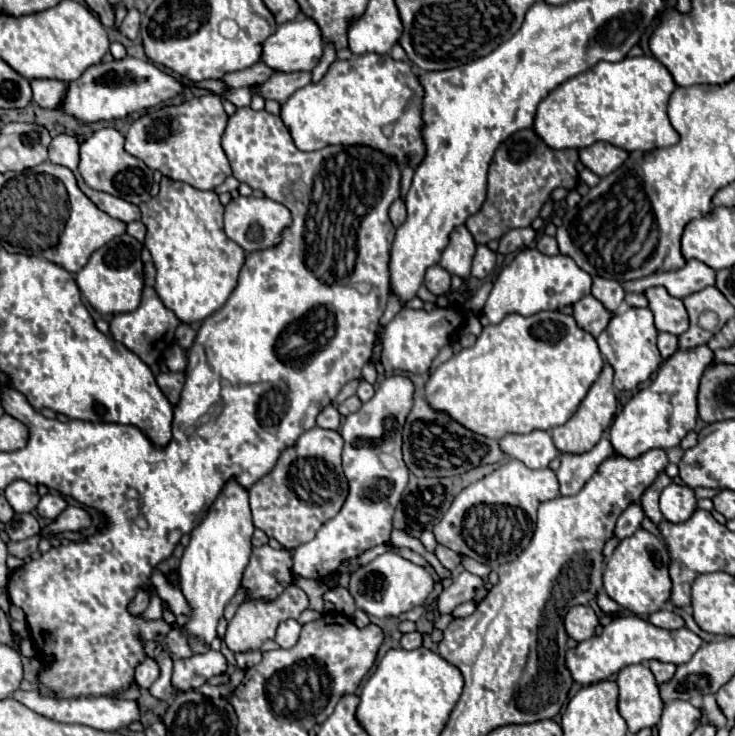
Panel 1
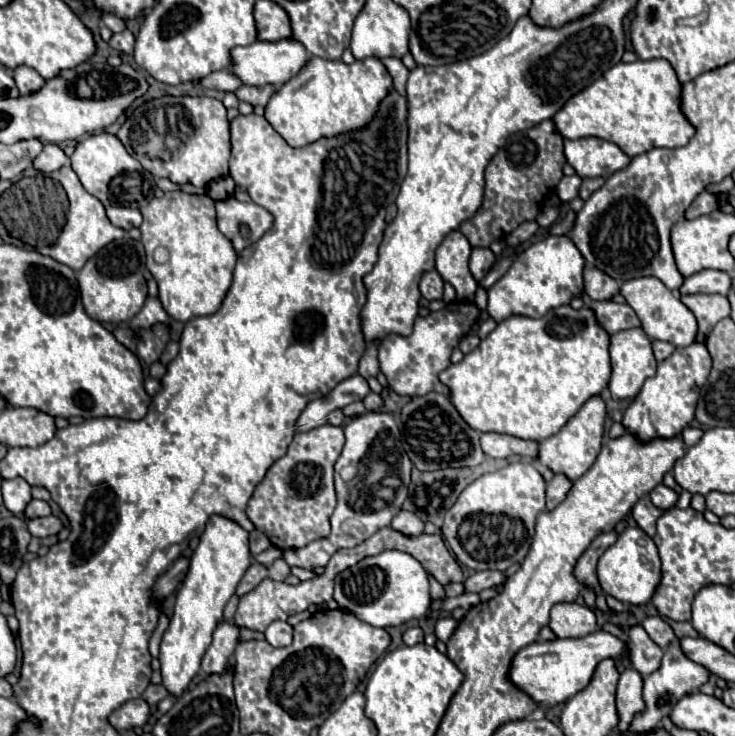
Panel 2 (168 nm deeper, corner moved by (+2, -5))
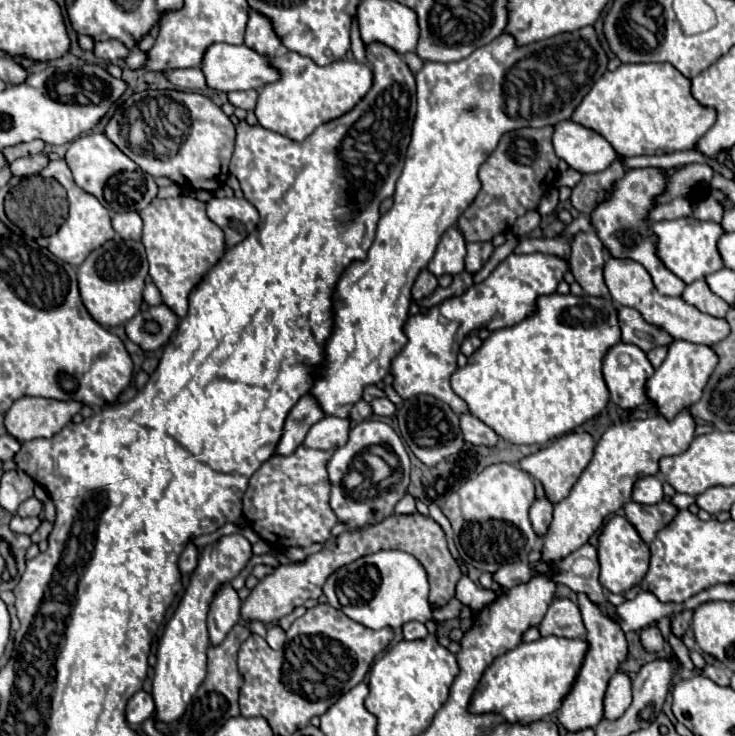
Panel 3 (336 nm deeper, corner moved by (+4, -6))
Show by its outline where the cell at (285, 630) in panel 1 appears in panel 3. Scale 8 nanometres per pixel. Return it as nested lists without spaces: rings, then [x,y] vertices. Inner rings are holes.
[[[273,626],[273,628],[267,630],[267,644],[269,644],[273,650],[283,648],[283,644],[285,644],[285,632],[283,632],[281,626]]]

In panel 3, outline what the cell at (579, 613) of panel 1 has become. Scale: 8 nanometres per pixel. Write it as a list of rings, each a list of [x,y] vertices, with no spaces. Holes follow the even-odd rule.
[[[555,598],[539,624],[539,632],[541,636],[555,634],[563,638],[583,638],[585,626],[577,604],[573,604],[569,598]]]

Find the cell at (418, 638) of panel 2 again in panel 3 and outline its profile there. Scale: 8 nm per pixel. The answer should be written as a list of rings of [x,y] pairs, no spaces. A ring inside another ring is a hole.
[[[407,622],[403,626],[403,636],[405,640],[417,640],[417,638],[425,638],[427,636],[427,628],[423,622]]]

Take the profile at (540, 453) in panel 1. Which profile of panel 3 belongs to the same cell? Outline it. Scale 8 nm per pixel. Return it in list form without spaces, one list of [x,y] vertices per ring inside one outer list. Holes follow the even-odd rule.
[[[461,414],[459,422],[461,422],[465,442],[469,442],[469,444],[489,444],[489,446],[493,446],[497,442],[497,434],[487,424],[483,424],[477,416]]]

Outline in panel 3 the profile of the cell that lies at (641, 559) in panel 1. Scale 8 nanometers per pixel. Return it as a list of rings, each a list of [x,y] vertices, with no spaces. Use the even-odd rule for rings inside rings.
[[[613,516],[601,530],[599,542],[597,542],[597,554],[599,554],[599,564],[601,564],[601,576],[599,582],[607,586],[613,594],[625,594],[631,586],[639,584],[649,568],[649,546],[641,540],[637,530],[623,518],[623,516]]]

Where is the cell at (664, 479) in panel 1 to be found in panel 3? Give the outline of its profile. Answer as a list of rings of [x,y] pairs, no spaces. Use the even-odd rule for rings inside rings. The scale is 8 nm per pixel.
[[[627,502],[623,506],[627,520],[635,526],[635,530],[639,532],[639,536],[643,538],[643,542],[651,542],[655,538],[655,534],[665,528],[667,524],[671,524],[671,520],[675,518],[678,509],[671,502],[657,502],[651,506],[645,504],[637,504],[637,502]]]

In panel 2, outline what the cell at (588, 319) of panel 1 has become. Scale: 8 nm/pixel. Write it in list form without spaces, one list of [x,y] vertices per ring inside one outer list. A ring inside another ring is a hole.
[[[585,292],[582,299],[585,301],[585,305],[595,313],[597,323],[609,335],[641,325],[641,323],[637,323],[637,315],[629,305],[619,305],[619,303],[613,303],[613,301],[593,301],[593,299],[589,299]]]

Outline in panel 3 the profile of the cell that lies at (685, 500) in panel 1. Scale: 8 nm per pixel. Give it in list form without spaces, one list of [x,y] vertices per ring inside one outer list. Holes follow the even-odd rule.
[[[643,476],[635,482],[631,500],[639,504],[657,504],[663,500],[663,486],[657,476]]]

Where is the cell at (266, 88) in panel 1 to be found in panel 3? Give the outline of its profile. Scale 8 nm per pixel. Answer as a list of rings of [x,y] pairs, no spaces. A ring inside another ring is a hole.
[[[245,90],[245,92],[229,92],[229,102],[235,108],[243,108],[243,110],[253,110],[257,104],[257,90]]]

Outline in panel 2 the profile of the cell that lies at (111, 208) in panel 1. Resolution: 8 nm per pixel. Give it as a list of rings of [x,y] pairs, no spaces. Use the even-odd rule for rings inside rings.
[[[105,207],[105,211],[107,211],[109,221],[111,221],[115,227],[121,227],[123,231],[141,225],[141,213],[139,213],[139,209],[129,209],[129,207]]]

